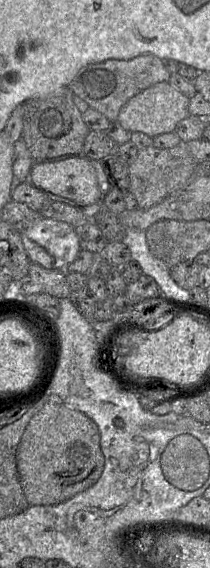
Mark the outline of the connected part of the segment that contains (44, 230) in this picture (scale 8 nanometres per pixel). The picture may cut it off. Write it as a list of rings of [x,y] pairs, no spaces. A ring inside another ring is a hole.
[[[41,217],[31,227],[19,232],[30,262],[46,269],[65,270],[80,251],[75,228],[65,222]]]

